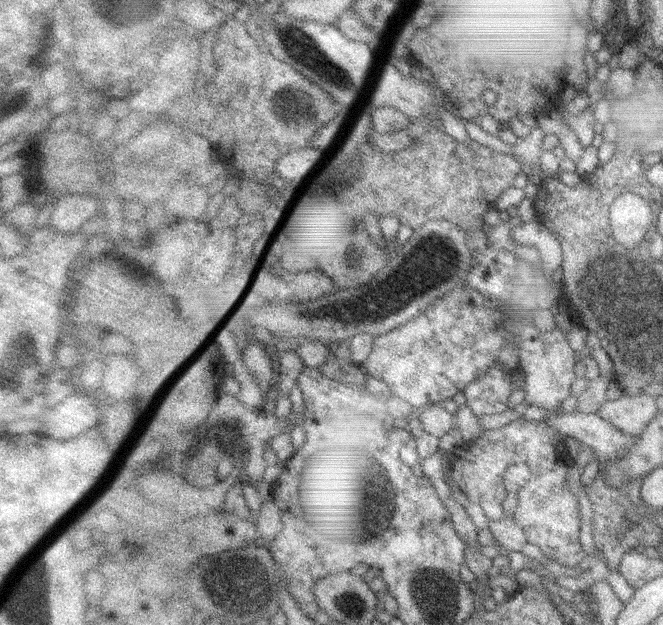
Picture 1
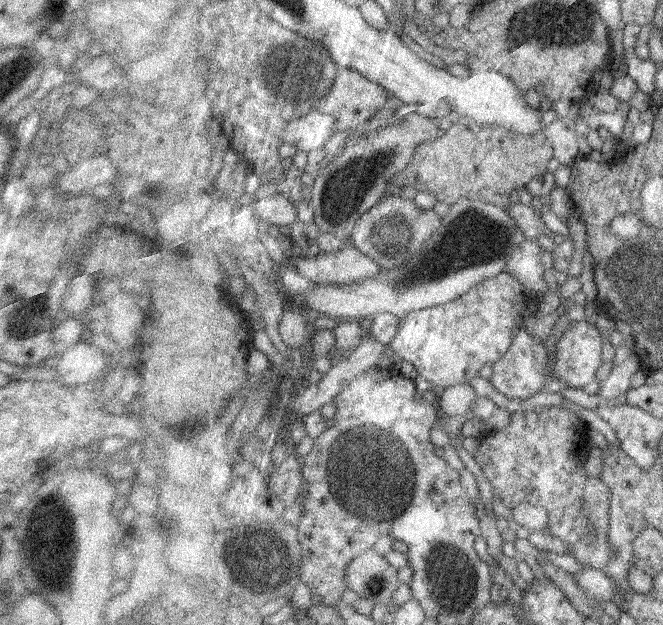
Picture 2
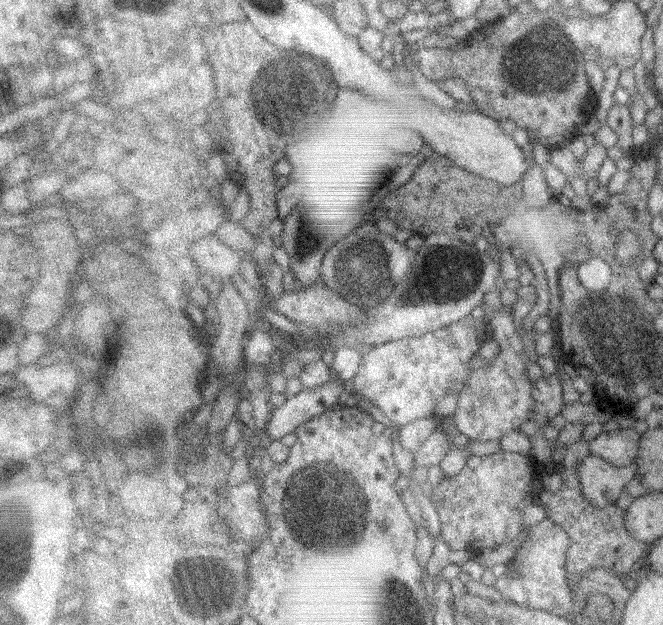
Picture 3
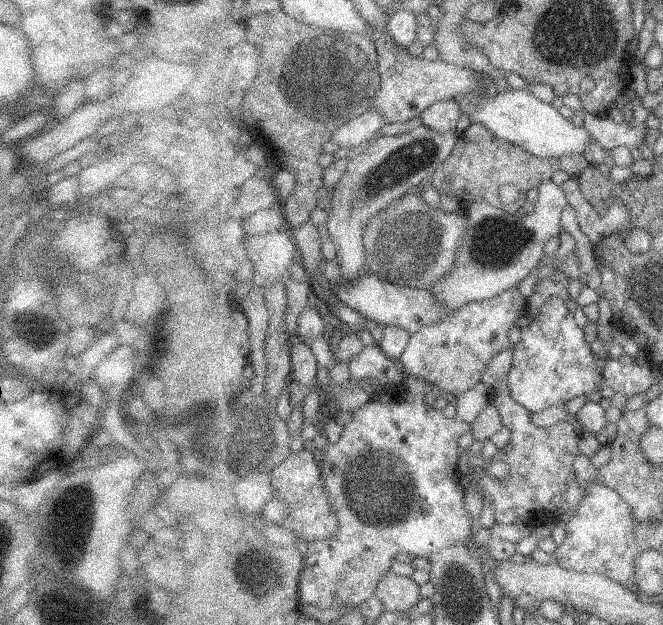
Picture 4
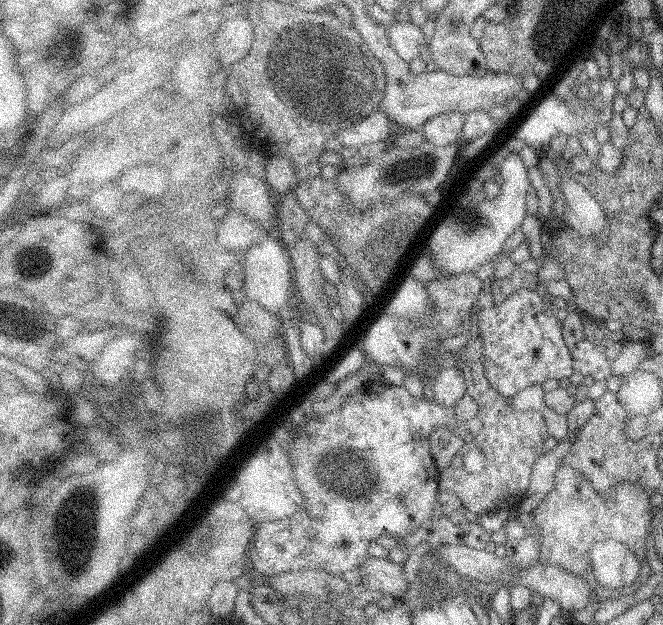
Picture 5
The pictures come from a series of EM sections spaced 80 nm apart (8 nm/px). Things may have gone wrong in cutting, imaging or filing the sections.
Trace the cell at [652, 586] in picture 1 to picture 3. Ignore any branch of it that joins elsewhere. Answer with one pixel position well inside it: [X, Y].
[657, 603]

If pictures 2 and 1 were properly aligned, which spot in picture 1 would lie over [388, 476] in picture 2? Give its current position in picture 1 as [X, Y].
[363, 498]

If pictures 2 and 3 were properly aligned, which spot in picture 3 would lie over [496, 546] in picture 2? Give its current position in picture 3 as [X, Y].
[448, 586]

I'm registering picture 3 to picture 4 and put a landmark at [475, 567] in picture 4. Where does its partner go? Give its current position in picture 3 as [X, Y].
[415, 593]

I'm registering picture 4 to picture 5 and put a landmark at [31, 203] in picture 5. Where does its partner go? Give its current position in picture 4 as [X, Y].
[51, 200]

